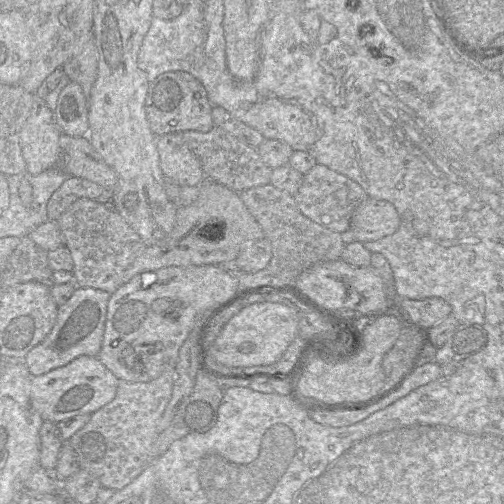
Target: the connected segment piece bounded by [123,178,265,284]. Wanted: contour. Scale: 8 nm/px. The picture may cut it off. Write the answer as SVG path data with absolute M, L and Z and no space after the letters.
M205 178L199 185L196 201L177 208L174 228L167 238L162 243L147 246L125 270L123 284L138 274L170 266L232 266L243 246L264 238L262 228L241 200L240 194Z

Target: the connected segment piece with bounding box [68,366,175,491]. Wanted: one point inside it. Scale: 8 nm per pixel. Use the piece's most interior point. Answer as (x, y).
(114, 445)

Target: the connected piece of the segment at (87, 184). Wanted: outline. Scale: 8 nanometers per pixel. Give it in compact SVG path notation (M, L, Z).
M68 176L47 204L49 221L57 221L80 198L88 198L114 208L113 191L89 180Z

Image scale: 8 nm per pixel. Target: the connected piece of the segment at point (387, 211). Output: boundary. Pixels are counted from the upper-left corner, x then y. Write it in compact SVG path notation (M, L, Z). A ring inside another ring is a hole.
M367 197L353 212L350 230L355 241L365 243L394 234L400 226L395 206L384 200Z

